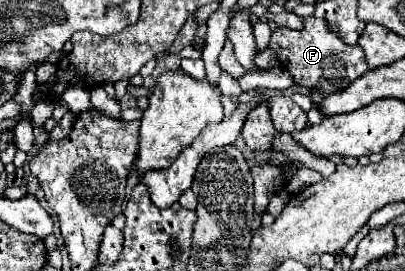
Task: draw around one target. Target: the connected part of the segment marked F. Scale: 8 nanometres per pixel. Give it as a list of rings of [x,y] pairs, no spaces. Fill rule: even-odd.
[[[304,17],[304,29],[302,31],[292,31],[286,27],[280,27],[272,33],[270,39],[270,49],[276,51],[280,65],[294,77],[294,83],[300,87],[308,87],[314,89],[314,93],[310,95],[310,101],[314,105],[320,105],[322,99],[330,93],[338,93],[344,87],[348,87],[350,81],[358,79],[360,75],[364,75],[368,71],[368,65],[364,61],[364,53],[358,45],[354,47],[344,47],[344,41],[328,31],[328,25],[324,19],[316,19],[316,17]]]

